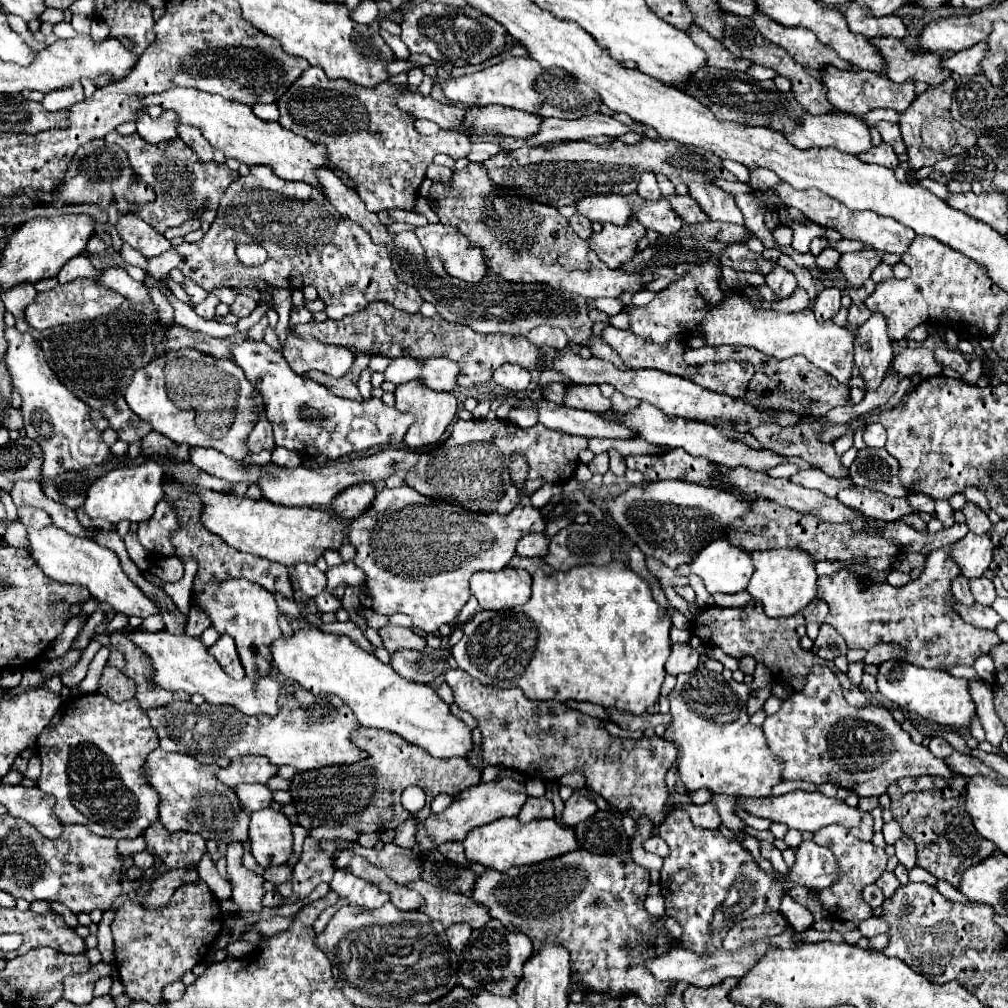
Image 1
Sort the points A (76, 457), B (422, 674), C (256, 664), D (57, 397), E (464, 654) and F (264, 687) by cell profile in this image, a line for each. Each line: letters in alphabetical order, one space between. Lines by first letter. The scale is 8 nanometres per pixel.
A D
B
C
E
F

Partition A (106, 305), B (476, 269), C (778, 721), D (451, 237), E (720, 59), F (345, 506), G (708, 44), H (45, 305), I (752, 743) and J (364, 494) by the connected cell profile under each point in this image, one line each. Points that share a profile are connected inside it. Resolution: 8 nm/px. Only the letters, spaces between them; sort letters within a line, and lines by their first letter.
A H
B D
C
E G
F J
I

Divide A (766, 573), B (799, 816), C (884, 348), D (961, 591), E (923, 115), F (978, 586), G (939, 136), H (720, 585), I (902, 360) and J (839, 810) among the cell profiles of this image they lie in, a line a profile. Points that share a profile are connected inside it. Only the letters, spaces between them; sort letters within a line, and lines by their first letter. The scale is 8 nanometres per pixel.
A
B J
C
D
E G
F
H
I

